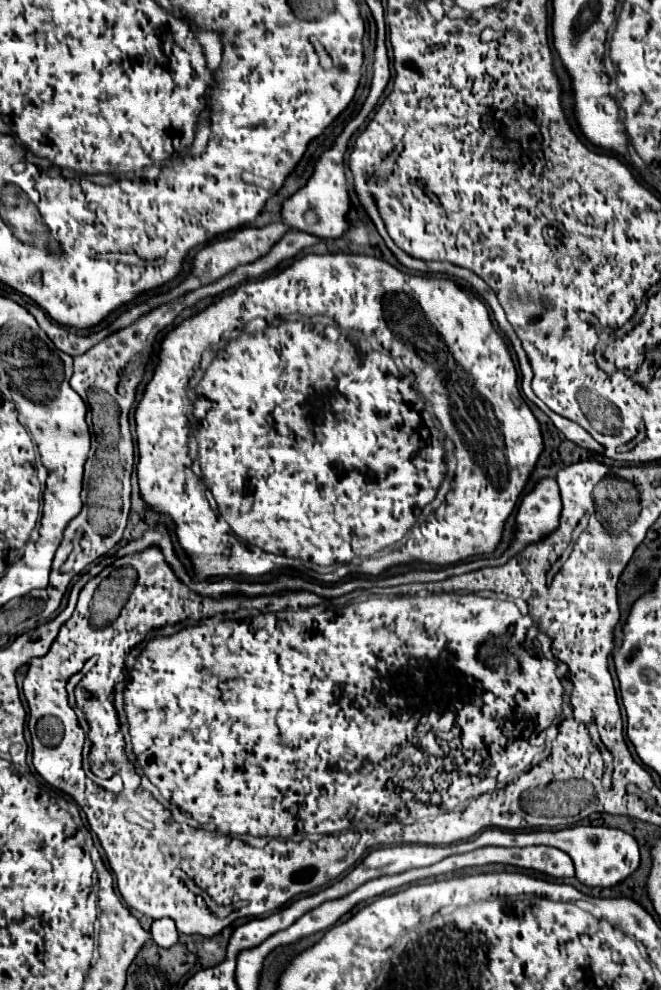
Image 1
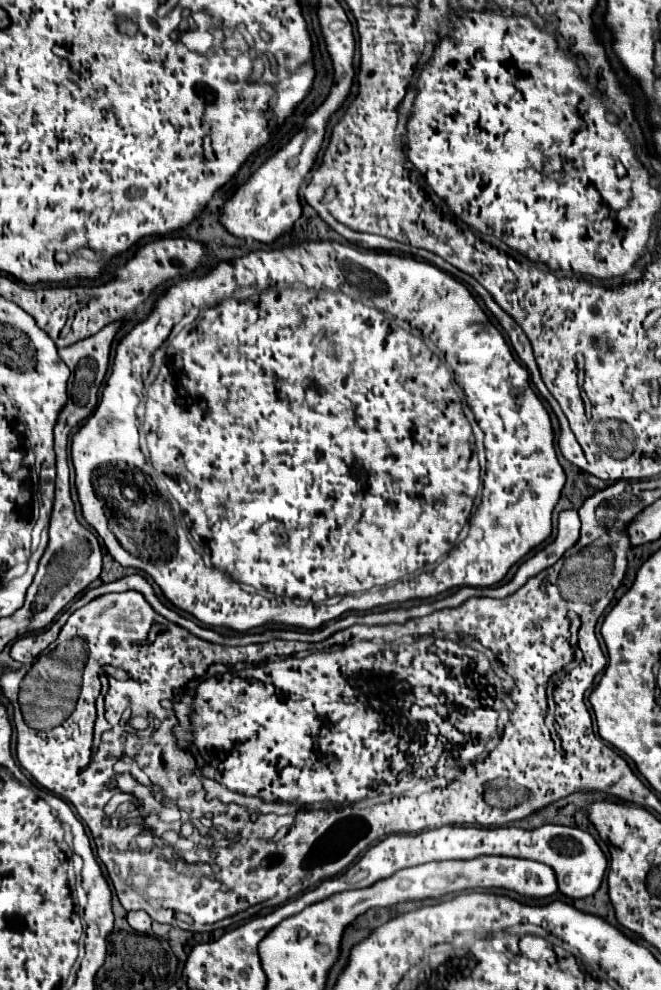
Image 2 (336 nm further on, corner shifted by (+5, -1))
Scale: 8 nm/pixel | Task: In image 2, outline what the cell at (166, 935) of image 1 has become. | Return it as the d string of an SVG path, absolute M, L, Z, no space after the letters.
M133 910L127 912L127 922L131 928L135 928L137 932L149 932L151 930L151 918L147 912L143 910Z

